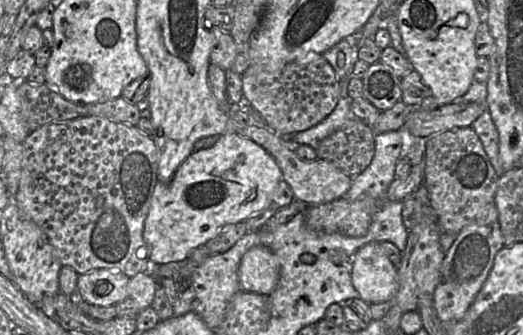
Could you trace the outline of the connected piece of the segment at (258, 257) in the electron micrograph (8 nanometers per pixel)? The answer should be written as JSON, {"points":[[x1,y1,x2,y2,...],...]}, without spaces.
{"points":[[264,246,250,248,239,265,241,290,269,295,279,280,280,266,277,257]]}

